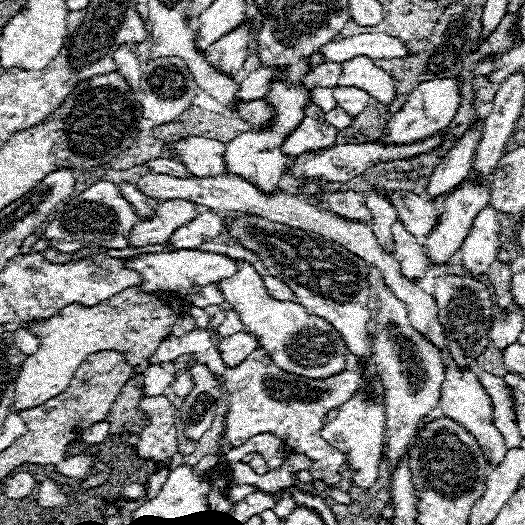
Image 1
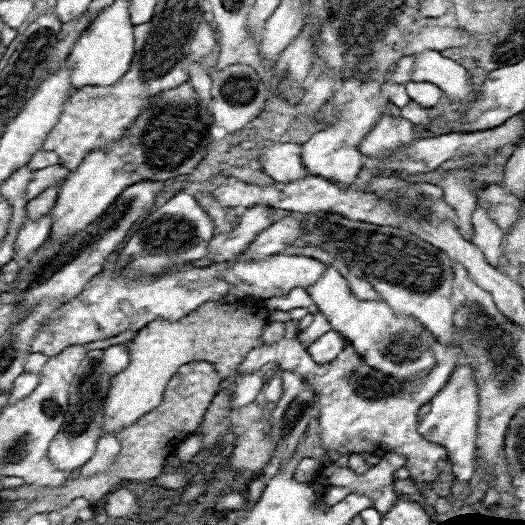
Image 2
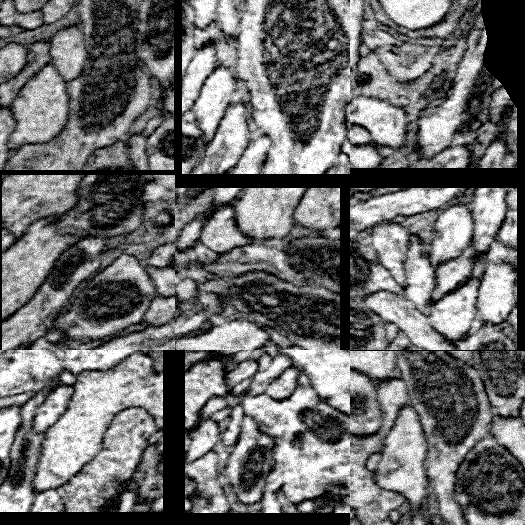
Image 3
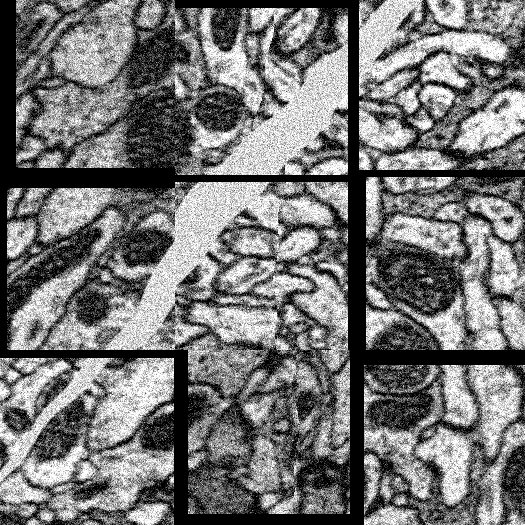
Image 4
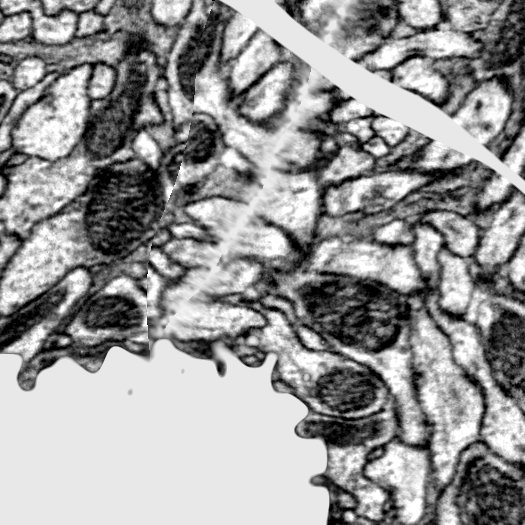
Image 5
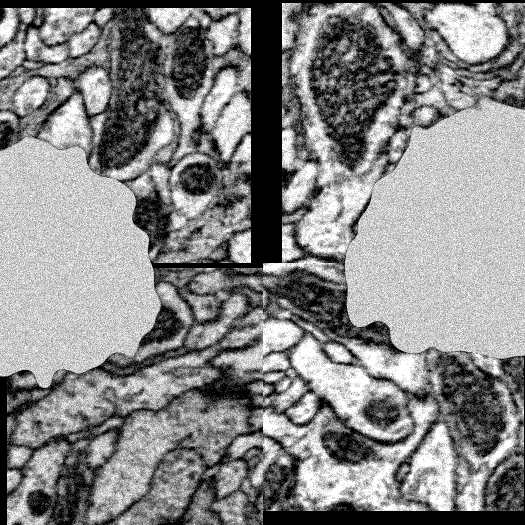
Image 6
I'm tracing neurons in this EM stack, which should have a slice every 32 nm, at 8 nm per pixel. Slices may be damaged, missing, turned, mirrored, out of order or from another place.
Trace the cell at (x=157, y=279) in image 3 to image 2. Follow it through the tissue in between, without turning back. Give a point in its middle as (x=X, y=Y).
(x=224, y=218)

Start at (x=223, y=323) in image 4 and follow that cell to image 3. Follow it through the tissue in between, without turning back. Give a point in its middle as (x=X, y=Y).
(x=240, y=338)

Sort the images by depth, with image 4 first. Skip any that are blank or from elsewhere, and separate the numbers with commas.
4, 5, 1, 2, 6, 3

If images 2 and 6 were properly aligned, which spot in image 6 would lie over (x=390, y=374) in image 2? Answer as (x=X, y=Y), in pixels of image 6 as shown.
(x=369, y=434)

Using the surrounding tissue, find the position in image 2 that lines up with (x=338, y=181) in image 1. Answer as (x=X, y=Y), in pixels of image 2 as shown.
(x=416, y=175)

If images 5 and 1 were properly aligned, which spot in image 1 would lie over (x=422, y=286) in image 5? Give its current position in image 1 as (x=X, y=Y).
(x=380, y=254)

